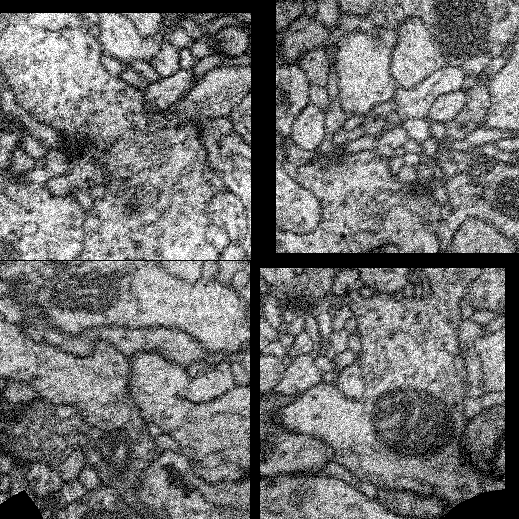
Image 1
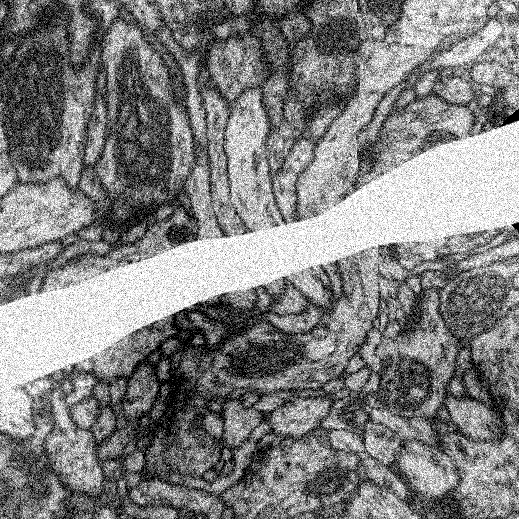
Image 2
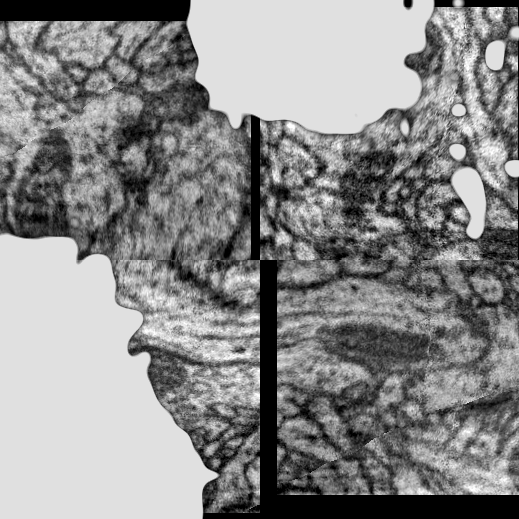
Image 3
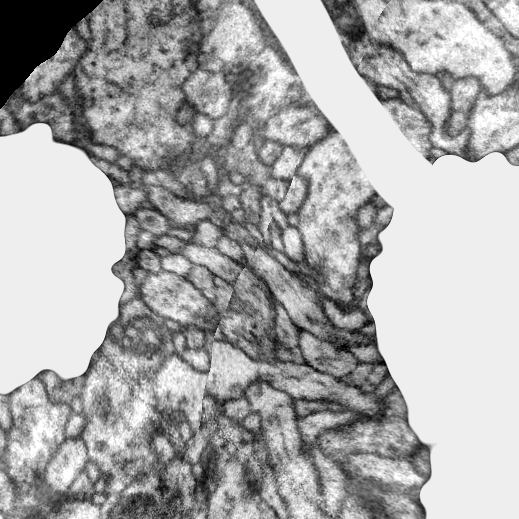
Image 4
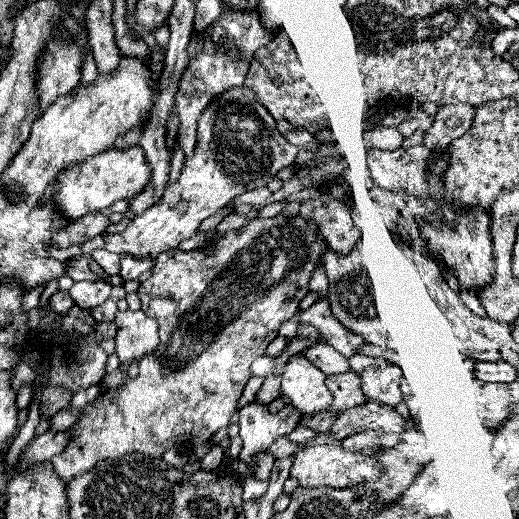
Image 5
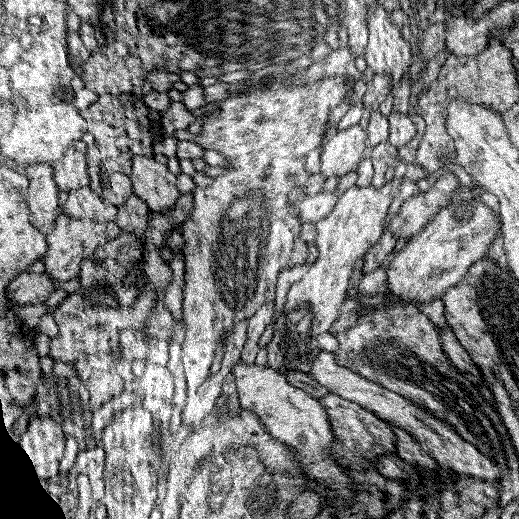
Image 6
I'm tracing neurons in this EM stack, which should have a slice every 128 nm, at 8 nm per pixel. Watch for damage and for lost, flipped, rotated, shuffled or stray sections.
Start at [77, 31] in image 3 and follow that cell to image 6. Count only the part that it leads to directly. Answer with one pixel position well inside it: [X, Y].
[309, 308]

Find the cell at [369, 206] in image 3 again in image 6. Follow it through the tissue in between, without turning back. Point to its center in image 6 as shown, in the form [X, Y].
[126, 120]

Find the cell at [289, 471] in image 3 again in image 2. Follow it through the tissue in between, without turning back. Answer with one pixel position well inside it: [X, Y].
[300, 415]

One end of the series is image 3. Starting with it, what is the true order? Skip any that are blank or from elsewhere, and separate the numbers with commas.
3, 4, 2, 6, 5, 1

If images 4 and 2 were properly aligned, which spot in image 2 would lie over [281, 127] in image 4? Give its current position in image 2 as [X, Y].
[87, 449]

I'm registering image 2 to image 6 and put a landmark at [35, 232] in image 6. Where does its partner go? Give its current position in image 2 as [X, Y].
[455, 470]

